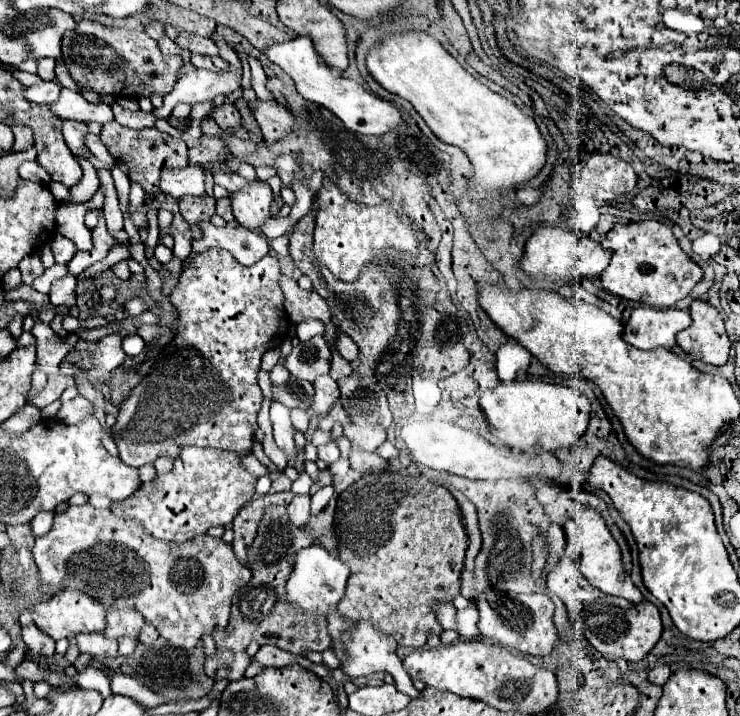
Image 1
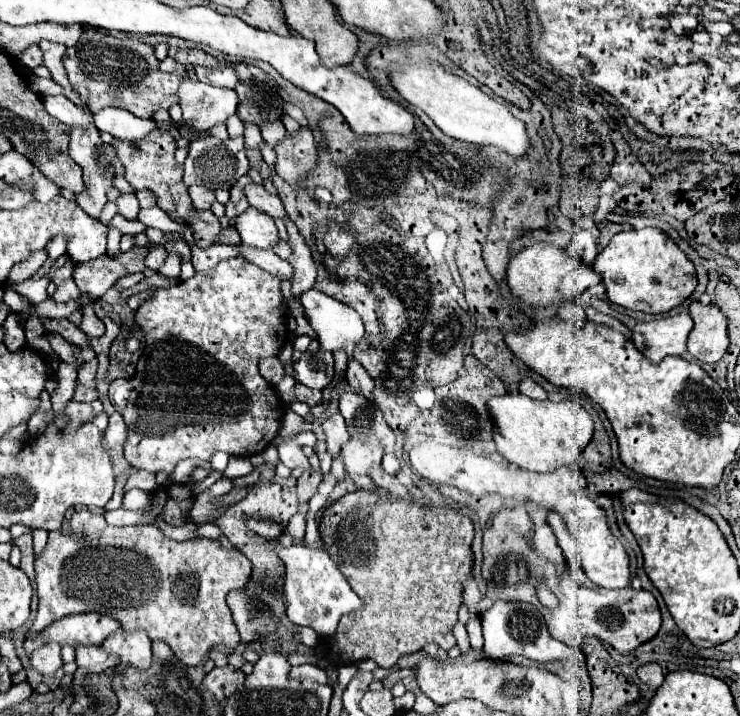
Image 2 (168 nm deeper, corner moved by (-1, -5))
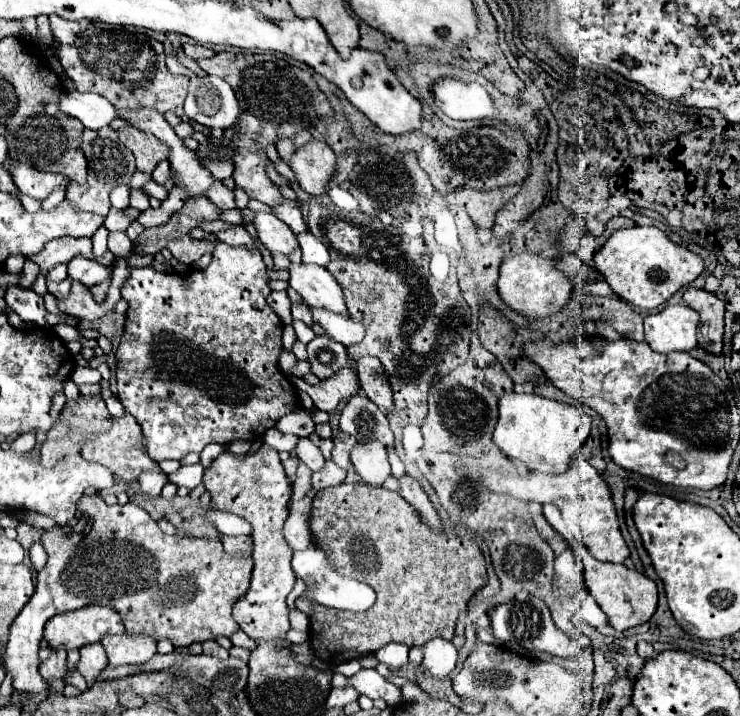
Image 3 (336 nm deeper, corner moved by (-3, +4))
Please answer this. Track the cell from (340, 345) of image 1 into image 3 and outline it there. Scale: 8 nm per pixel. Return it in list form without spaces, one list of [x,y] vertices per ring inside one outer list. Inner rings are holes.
[[[362,356],[356,364],[356,374],[366,396],[376,402],[384,412],[388,412],[392,408],[392,390],[380,360],[374,356]]]

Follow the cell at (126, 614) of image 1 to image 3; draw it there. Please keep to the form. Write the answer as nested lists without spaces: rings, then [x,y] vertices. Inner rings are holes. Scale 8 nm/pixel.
[[[120,634],[120,636],[104,636],[102,644],[108,654],[110,666],[118,664],[140,664],[152,658],[156,654],[156,640],[152,636],[132,636],[132,634]]]

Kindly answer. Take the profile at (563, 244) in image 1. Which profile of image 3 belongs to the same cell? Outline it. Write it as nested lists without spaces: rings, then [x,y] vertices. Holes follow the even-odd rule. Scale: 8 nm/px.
[[[522,252],[522,254],[510,256],[500,266],[500,278],[498,278],[500,298],[510,308],[530,318],[546,318],[558,312],[572,298],[574,288],[576,284],[572,284],[572,280],[556,268],[554,258],[546,258],[536,252]]]

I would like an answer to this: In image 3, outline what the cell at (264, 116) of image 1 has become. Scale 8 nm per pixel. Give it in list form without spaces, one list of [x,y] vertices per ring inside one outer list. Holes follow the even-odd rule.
[[[312,140],[292,154],[288,166],[296,174],[302,190],[312,196],[320,196],[326,192],[328,180],[334,174],[336,156],[326,142]]]

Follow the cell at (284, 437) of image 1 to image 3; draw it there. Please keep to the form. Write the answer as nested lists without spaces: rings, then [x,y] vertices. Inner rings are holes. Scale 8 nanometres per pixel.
[[[302,438],[302,440],[298,442],[296,454],[298,454],[298,458],[300,458],[312,472],[322,470],[322,466],[324,466],[324,456],[322,456],[322,452],[318,450],[318,446],[314,446],[308,438]]]

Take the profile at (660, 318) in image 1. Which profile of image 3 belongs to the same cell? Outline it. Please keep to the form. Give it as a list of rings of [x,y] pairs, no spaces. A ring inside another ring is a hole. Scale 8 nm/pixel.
[[[688,304],[666,306],[656,314],[644,318],[646,342],[654,352],[668,354],[674,350],[690,352],[696,348],[698,314]]]

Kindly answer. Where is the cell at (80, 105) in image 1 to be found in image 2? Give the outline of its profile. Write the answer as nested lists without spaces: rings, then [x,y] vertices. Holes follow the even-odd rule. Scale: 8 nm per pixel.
[[[106,107],[98,115],[94,115],[94,123],[98,131],[108,131],[116,139],[138,141],[144,139],[150,131],[156,129],[154,119],[138,119],[126,109],[120,107]]]

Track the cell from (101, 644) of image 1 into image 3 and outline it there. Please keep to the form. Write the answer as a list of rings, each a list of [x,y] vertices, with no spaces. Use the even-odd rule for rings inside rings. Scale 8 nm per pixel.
[[[100,642],[88,644],[80,648],[80,662],[78,662],[78,670],[80,674],[86,678],[86,682],[92,686],[94,678],[108,666],[106,660],[106,652],[104,646]]]

